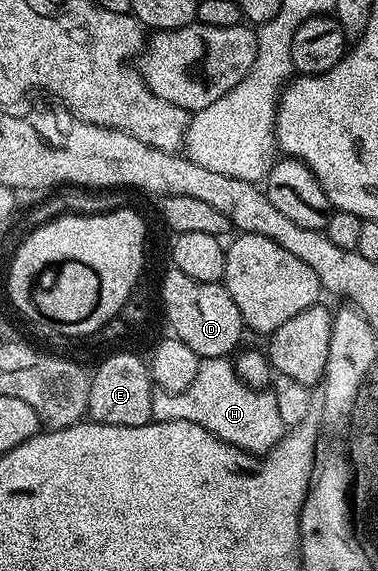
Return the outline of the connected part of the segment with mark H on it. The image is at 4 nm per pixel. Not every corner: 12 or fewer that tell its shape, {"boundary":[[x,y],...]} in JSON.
{"boundary":[[227,357],[203,359],[180,393],[155,391],[154,420],[196,422],[265,454],[282,439],[279,398]]}

